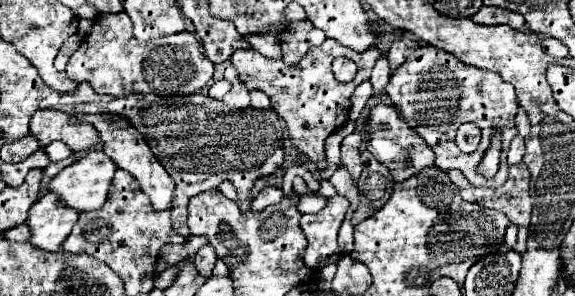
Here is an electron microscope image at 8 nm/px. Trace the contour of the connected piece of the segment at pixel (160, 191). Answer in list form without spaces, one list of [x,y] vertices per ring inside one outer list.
[[[78,113],[74,114],[74,116],[92,124],[92,126],[98,130],[98,134],[100,134],[100,146],[102,146],[104,154],[108,154],[108,156],[118,164],[118,168],[130,172],[130,174],[138,180],[140,188],[150,196],[155,211],[160,212],[172,208],[174,182],[172,182],[172,178],[168,176],[168,172],[162,170],[162,164],[154,158],[152,150],[146,146],[142,134],[138,134],[138,130],[134,130],[134,126],[130,126],[126,120],[122,120],[122,122],[112,122],[114,118],[106,118],[106,116],[100,114]]]

